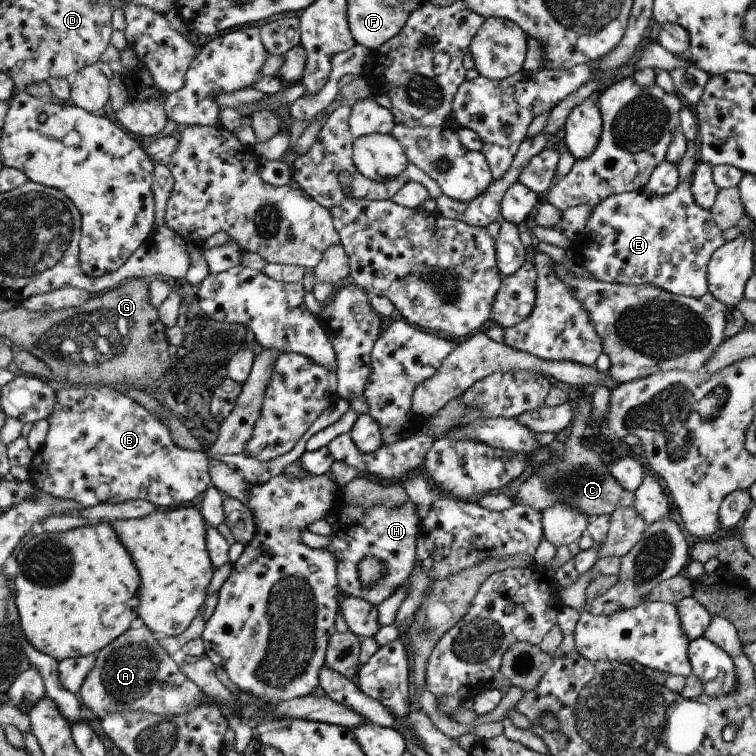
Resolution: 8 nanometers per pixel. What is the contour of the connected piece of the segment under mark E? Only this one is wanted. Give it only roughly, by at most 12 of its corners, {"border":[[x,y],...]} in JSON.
{"border":[[690,181],[608,196],[575,237],[598,281],[707,293],[725,241]]}

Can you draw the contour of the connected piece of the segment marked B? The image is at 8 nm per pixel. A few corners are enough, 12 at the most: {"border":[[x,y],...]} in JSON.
{"border":[[57,385],[39,490],[184,507],[212,485],[110,385]]}

